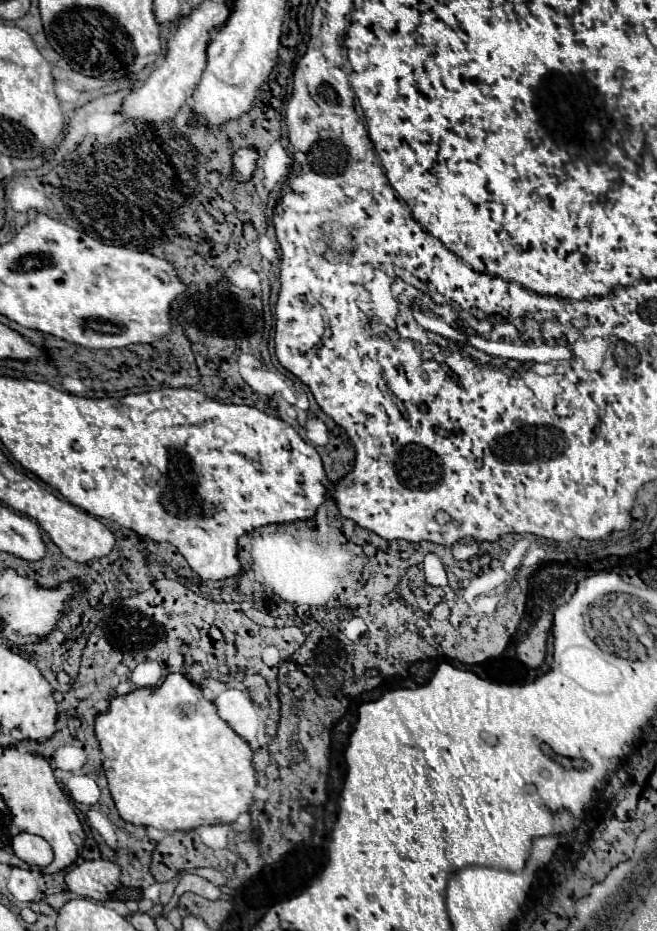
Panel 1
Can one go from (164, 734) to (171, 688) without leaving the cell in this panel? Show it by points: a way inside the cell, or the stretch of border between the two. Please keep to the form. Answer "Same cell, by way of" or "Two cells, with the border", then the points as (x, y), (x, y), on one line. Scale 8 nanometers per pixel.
Same cell, by way of (165, 711)

